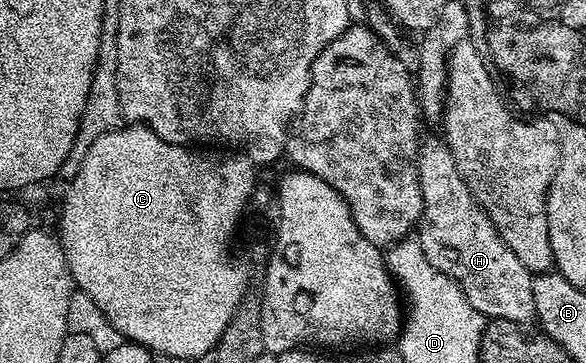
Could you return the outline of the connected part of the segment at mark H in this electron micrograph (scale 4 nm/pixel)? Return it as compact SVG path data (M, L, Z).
M424 141L420 145L419 183L423 217L419 219L417 240L425 260L437 272L450 276L484 319L500 318L516 324L532 321L535 318L533 275L501 240L486 212L469 192L451 149L442 141Z

